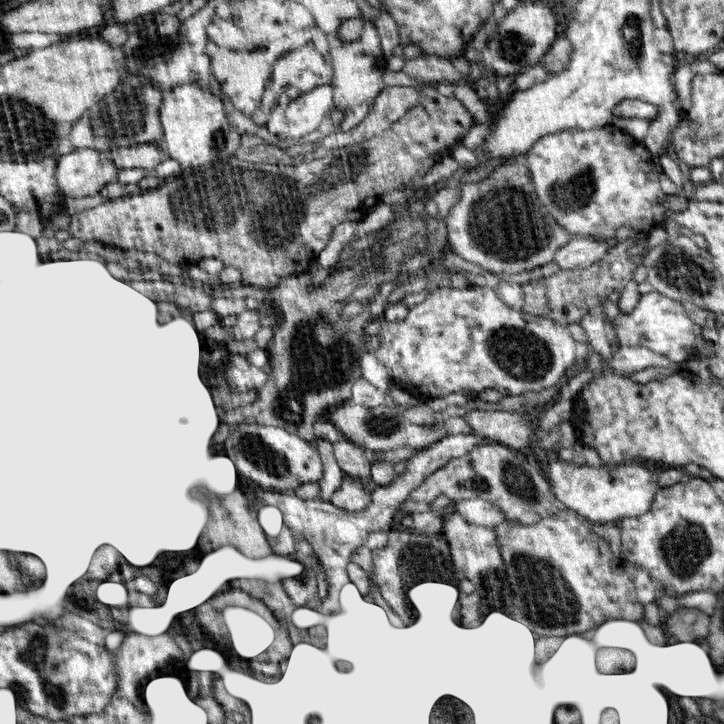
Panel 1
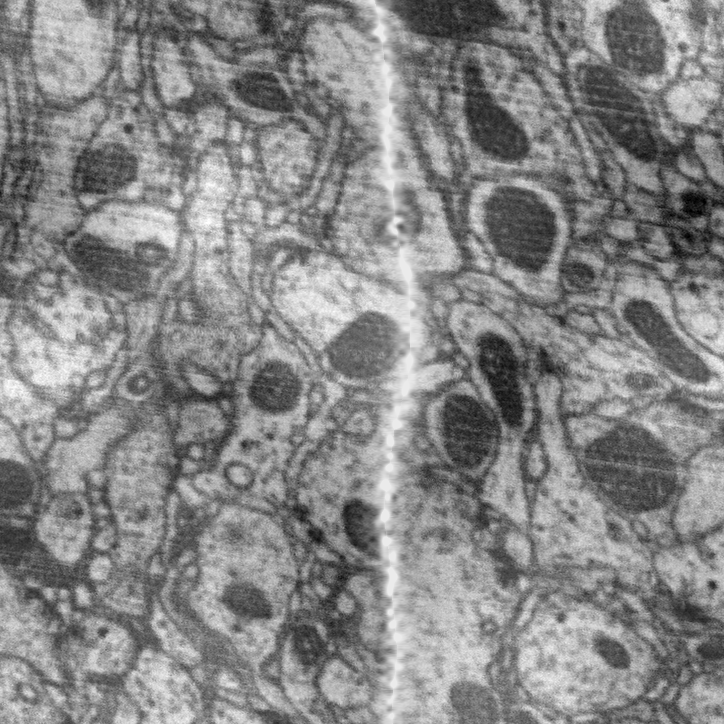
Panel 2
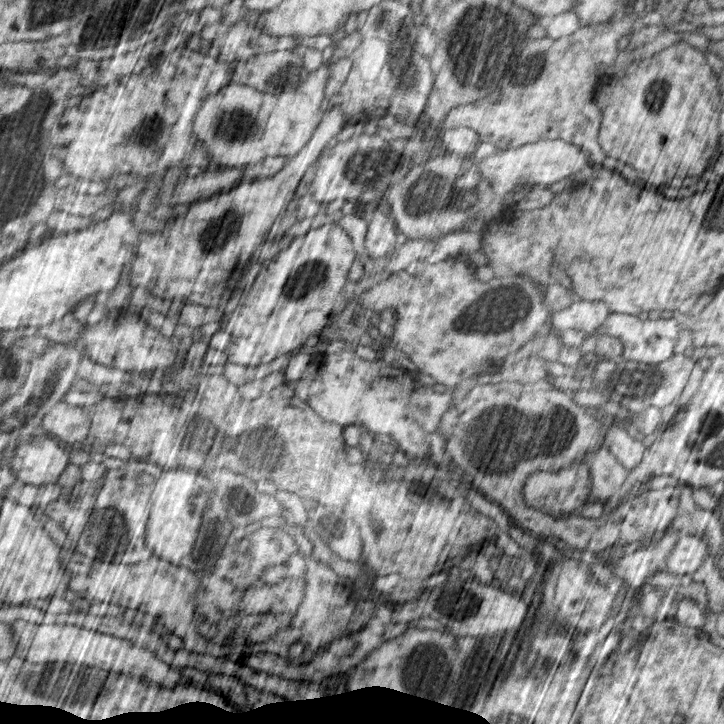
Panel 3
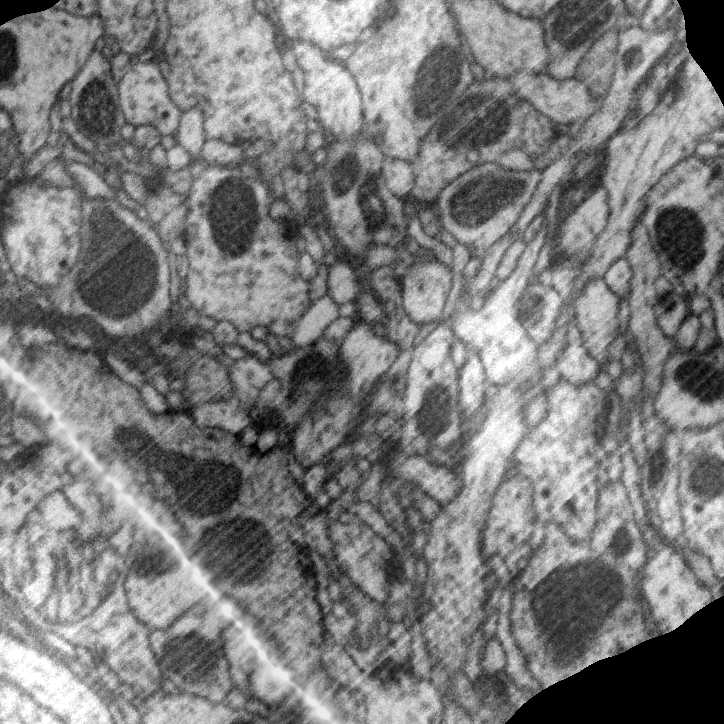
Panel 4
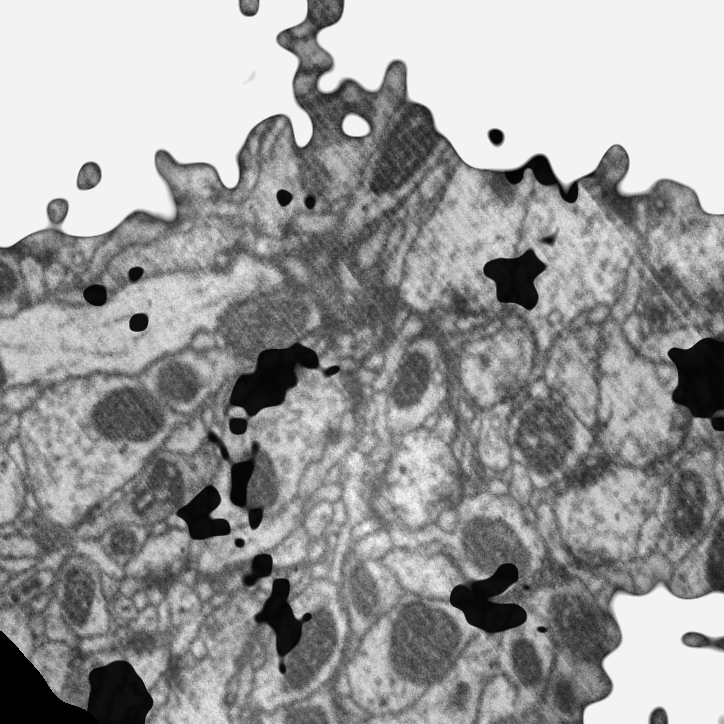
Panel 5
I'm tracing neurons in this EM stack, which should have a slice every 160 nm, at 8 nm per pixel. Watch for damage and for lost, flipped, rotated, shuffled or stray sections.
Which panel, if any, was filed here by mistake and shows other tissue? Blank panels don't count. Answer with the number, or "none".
none

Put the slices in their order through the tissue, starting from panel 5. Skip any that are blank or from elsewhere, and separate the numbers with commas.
5, 1, 4, 3, 2

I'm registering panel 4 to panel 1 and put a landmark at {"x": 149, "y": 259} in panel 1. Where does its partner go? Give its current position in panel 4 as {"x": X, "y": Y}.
{"x": 313, "y": 585}

